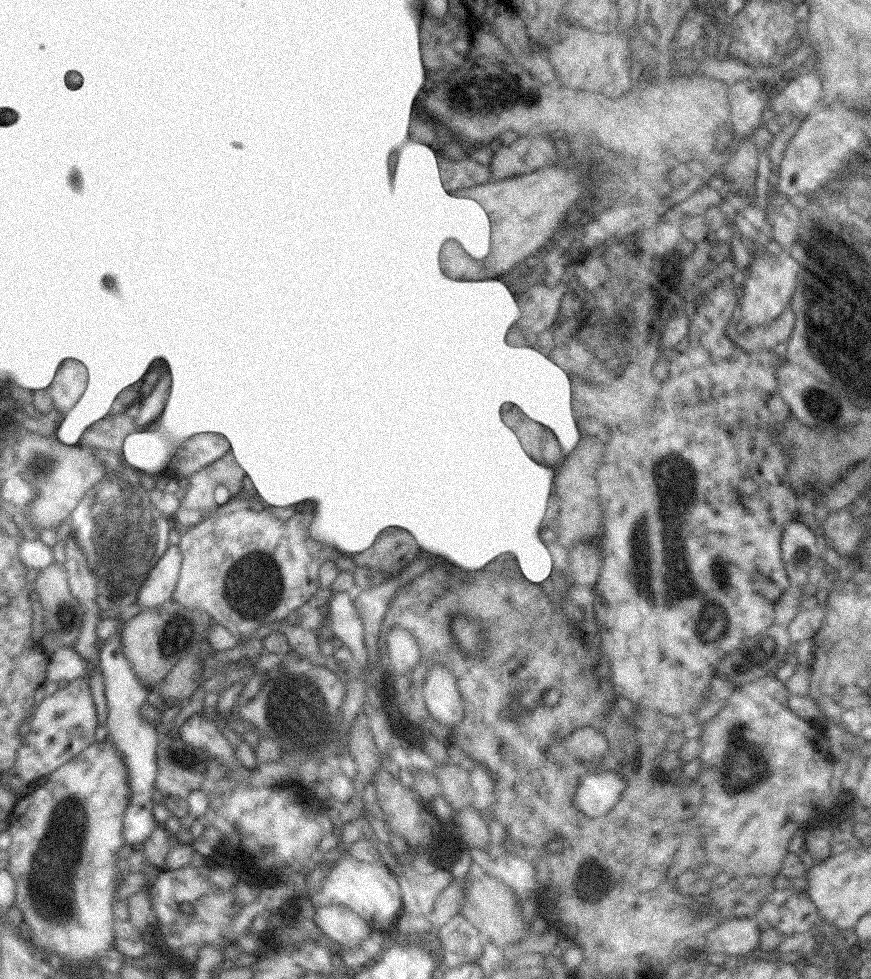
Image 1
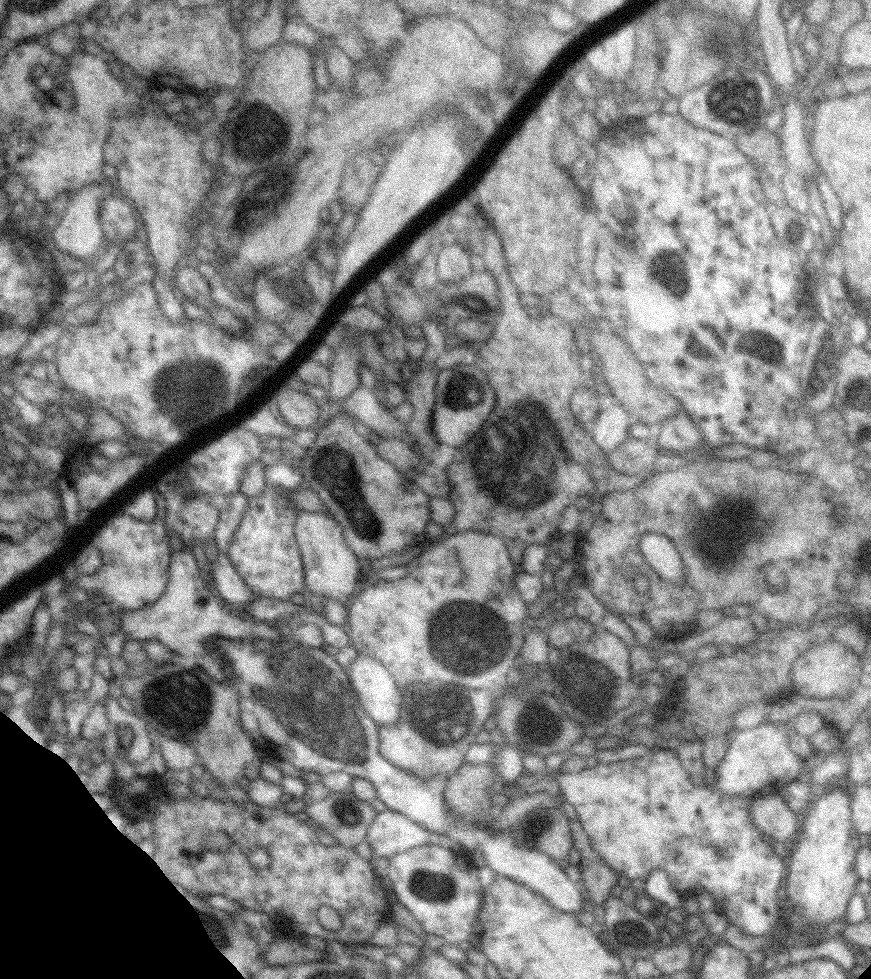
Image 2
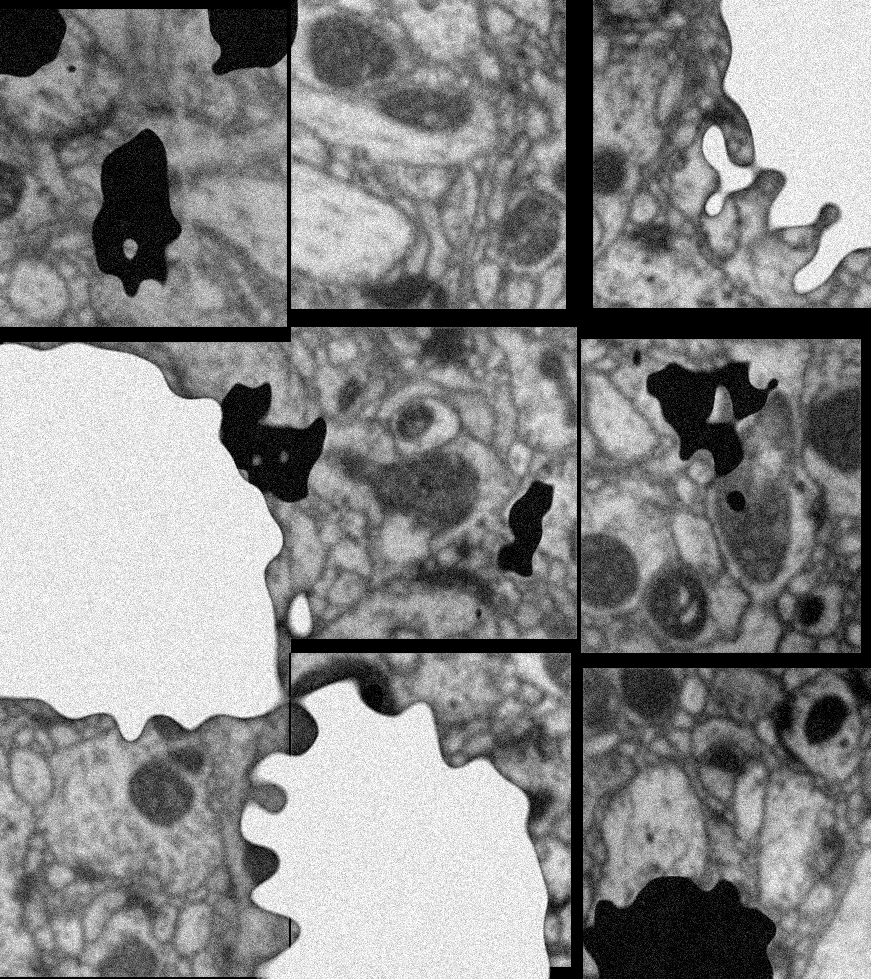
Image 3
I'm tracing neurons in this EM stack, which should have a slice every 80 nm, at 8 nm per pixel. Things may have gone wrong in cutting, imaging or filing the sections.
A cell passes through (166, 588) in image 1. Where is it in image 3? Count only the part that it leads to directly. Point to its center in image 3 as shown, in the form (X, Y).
(694, 538)

